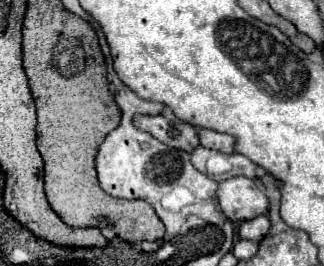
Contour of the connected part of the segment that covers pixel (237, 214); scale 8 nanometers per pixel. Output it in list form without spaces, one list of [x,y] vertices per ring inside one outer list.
[[[232,177],[218,185],[220,209],[230,221],[248,221],[268,213],[268,197],[248,177]]]

